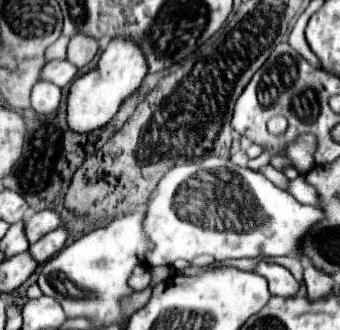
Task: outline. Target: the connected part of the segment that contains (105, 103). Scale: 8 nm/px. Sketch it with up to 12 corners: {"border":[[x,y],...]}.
{"border":[[111,39],[67,97],[69,127],[107,125],[147,75],[143,49]]}

